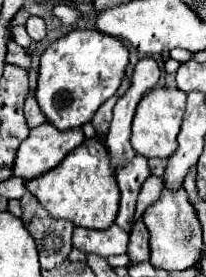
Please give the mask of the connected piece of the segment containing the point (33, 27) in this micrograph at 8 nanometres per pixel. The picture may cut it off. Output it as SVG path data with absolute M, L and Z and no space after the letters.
M30 16L26 22L26 30L34 42L40 42L46 36L46 22L40 16Z

